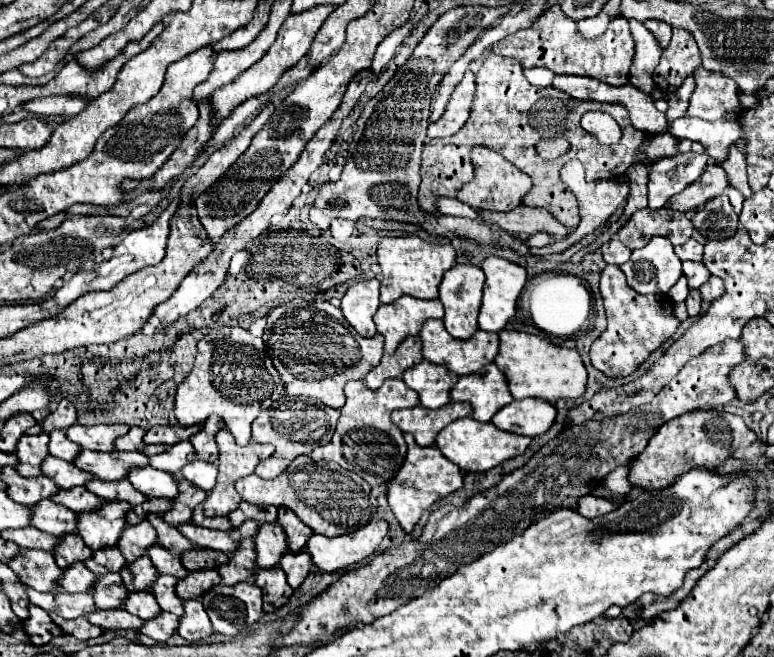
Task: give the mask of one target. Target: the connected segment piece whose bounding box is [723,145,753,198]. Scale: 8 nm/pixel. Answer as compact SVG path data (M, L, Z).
M735 145L728 149L728 157L723 162L723 167L728 174L730 185L745 198L751 197L753 191L748 184L746 159Z

